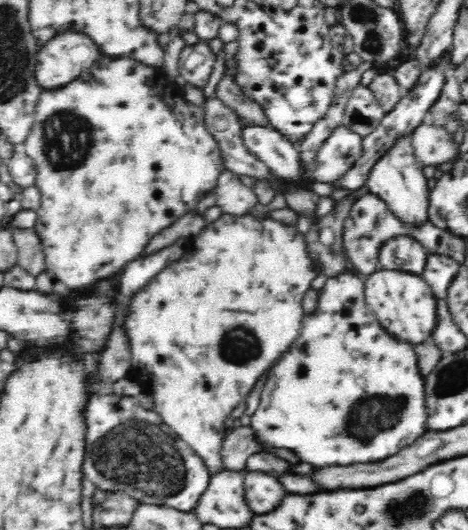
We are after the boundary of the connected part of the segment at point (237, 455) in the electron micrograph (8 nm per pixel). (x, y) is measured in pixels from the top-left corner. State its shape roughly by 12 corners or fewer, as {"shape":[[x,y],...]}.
{"shape":[[249,425],[228,430],[221,441],[224,470],[244,472],[262,452]]}

